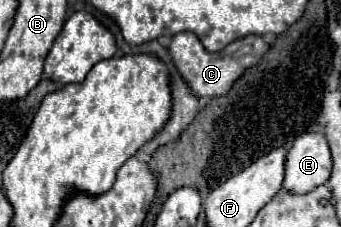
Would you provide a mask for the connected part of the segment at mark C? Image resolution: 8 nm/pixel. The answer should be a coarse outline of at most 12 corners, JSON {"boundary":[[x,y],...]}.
{"boundary":[[190,32],[168,46],[196,98],[226,94],[268,46],[246,36],[210,54]]}

